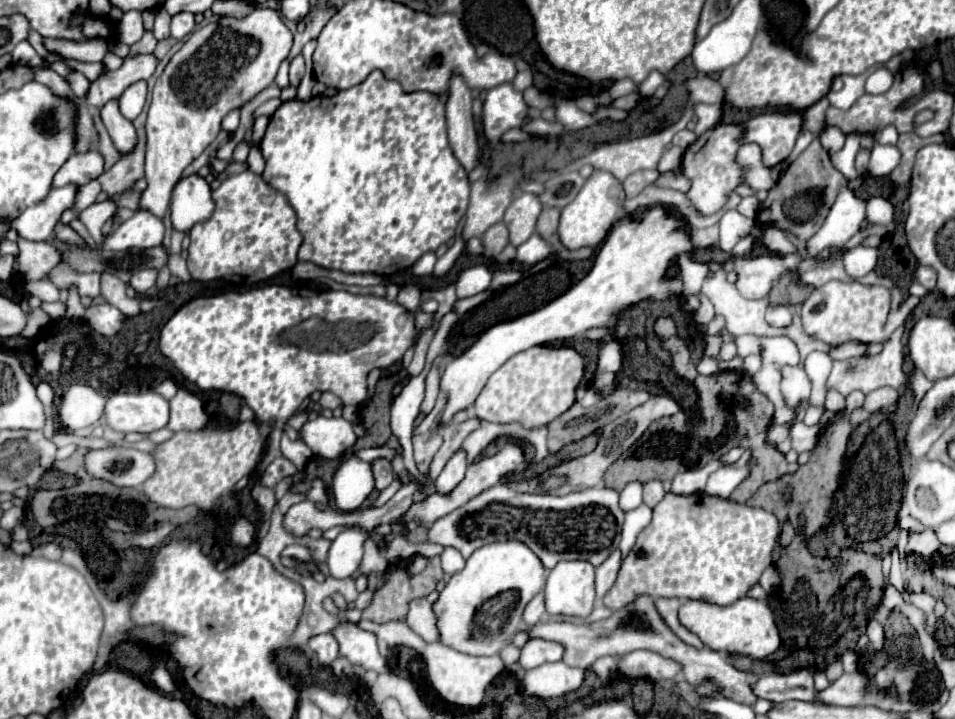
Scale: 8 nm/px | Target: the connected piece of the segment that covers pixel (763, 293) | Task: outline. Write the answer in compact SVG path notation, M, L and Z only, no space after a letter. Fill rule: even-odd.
M756 234L742 238L732 250L732 270L736 272L736 288L744 298L768 298L772 284L790 268L796 268L800 254L778 256L778 254L760 254L752 256L752 250L758 242Z

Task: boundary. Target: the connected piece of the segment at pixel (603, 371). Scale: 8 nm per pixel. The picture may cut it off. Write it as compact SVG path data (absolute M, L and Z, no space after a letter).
M612 340L612 342L608 342L600 348L598 368L596 368L592 390L596 394L604 394L604 390L610 384L614 384L616 374L618 374L620 368L622 368L622 348L620 348L620 342Z

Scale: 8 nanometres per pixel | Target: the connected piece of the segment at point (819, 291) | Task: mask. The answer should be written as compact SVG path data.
M856 280L852 282L828 282L816 288L802 306L804 332L812 338L824 340L828 346L840 346L848 340L858 340L864 344L884 342L884 324L890 312L892 292L884 286L864 286Z

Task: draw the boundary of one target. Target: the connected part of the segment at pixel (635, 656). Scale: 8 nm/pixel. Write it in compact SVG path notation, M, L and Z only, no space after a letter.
M634 650L620 656L618 670L630 678L652 678L654 682L680 674L680 666L676 666L676 662L668 662L668 658L660 658L660 654L648 650Z

